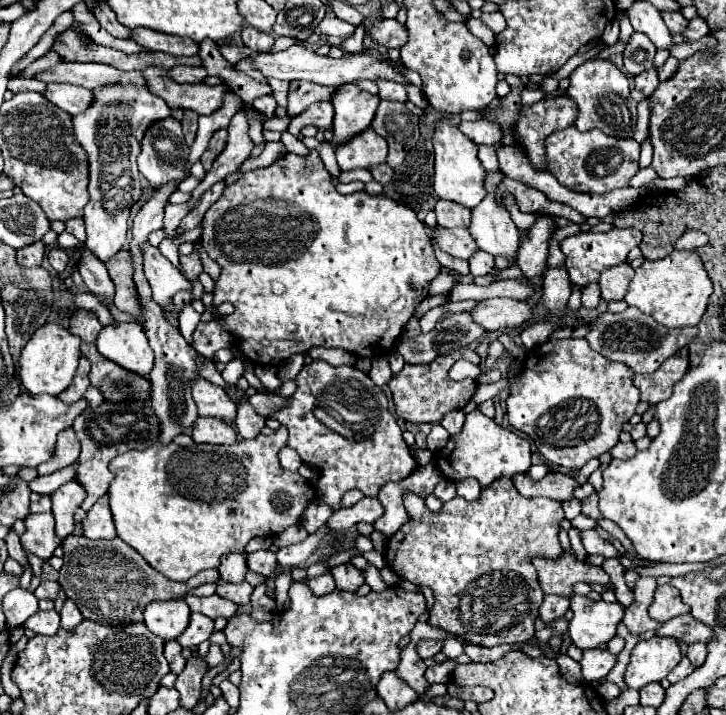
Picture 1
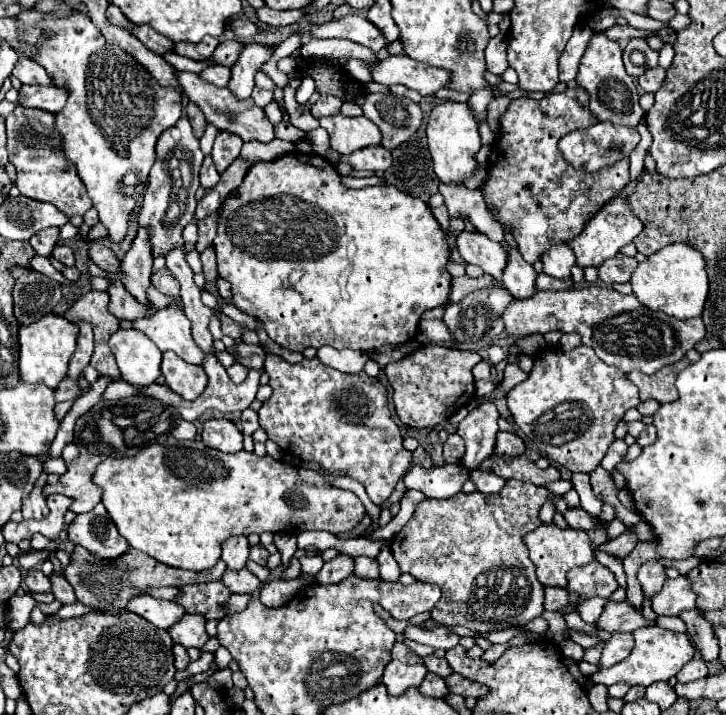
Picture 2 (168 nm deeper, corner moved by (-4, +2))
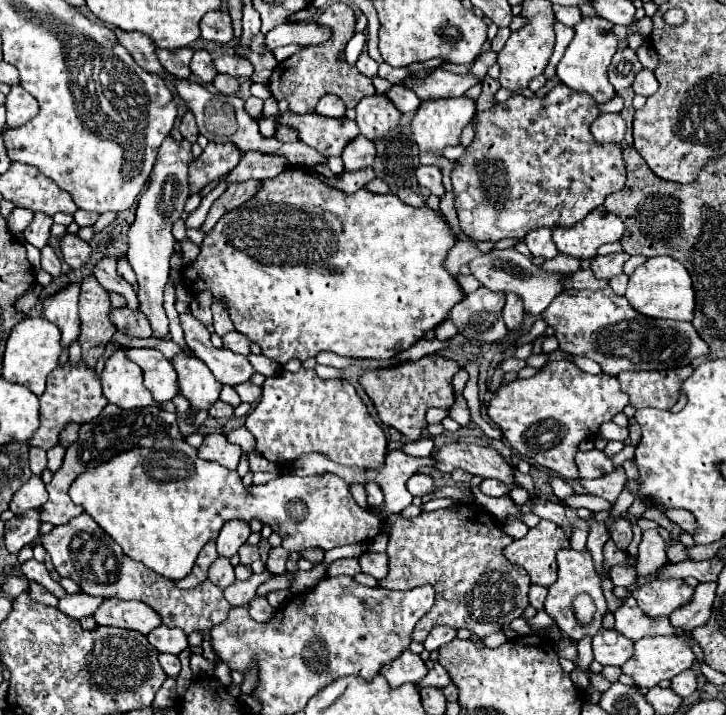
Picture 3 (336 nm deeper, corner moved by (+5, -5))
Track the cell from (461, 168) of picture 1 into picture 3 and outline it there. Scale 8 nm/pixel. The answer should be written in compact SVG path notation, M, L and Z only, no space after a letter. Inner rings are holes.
M468 97L422 101L422 105L418 107L418 111L412 119L412 133L414 133L414 139L420 147L420 151L442 155L448 145L452 145L452 147L460 145L460 133L462 133L464 125L470 123L474 113L476 113L476 105Z

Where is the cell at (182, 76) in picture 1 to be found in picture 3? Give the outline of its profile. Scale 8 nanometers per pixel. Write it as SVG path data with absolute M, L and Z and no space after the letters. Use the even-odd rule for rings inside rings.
M216 75L214 81L212 81L212 87L214 87L218 93L232 95L232 93L238 91L238 81L236 81L232 75Z

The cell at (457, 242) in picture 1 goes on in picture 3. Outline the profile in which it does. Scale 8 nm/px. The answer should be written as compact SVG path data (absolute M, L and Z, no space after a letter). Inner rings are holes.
M504 249L504 251L492 251L492 253L482 253L476 259L472 259L470 263L470 271L472 275L488 289L492 291L514 291L522 297L524 301L524 309L526 313L532 315L540 315L550 301L562 293L562 285L560 279L564 275L558 273L544 273L538 265L534 265L528 257L524 257L522 253L518 253L516 249Z

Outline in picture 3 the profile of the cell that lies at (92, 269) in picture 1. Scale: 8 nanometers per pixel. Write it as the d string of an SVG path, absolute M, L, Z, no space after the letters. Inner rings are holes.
M128 307L112 309L110 321L120 333L126 333L130 337L148 337L152 333L148 317L140 311L130 311Z

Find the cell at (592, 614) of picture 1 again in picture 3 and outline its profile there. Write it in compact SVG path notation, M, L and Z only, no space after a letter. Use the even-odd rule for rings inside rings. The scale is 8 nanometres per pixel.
M622 605L616 613L616 631L626 635L630 641L638 641L650 635L674 635L674 627L670 627L668 619L650 619L642 613L640 607Z

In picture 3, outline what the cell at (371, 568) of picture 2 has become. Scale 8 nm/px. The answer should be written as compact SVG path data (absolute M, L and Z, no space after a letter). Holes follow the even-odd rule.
M362 553L360 555L360 569L366 575L372 575L376 579L384 579L388 575L388 557L386 553Z

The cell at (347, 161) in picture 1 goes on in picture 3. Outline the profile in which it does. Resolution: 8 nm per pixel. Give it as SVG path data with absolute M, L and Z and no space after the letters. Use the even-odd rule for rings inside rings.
M282 113L282 117L276 121L290 127L294 125L300 133L300 141L326 157L340 157L346 145L354 141L360 133L356 121L346 117L330 119L318 113L306 113L306 115Z

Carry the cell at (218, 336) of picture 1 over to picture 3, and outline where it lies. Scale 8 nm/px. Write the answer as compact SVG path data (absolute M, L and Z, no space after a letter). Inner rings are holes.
M230 331L222 337L224 341L224 347L234 351L234 353L240 353L240 355L248 355L250 353L250 339L238 331Z

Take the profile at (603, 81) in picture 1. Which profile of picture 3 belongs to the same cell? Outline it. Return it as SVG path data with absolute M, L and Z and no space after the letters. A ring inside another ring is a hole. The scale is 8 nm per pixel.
M582 17L582 21L574 27L574 39L566 47L564 57L556 67L556 75L570 89L588 93L596 101L596 105L604 105L616 97L616 91L608 81L608 67L610 67L612 55L616 53L618 39L612 35L610 29L612 29L612 23L602 17Z

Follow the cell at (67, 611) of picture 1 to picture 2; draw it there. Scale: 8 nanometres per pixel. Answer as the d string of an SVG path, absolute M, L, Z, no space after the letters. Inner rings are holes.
M51 572L51 574L49 574L49 580L51 580L51 590L53 590L53 594L55 594L55 598L57 598L59 602L63 602L63 604L75 602L75 592L73 592L71 584L67 582L67 578L65 578L63 574Z

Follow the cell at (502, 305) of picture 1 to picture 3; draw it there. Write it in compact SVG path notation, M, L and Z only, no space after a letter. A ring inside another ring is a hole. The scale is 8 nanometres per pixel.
M610 287L600 291L562 291L540 317L554 329L562 351L594 359L606 375L676 369L708 353L692 323L646 317L634 311L626 297L618 297Z

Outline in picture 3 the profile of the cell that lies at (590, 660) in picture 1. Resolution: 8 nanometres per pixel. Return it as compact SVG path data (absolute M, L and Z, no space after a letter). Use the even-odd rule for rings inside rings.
M600 629L594 635L592 649L594 649L594 659L600 665L614 665L622 667L634 653L634 643L626 639L622 633L614 629Z

